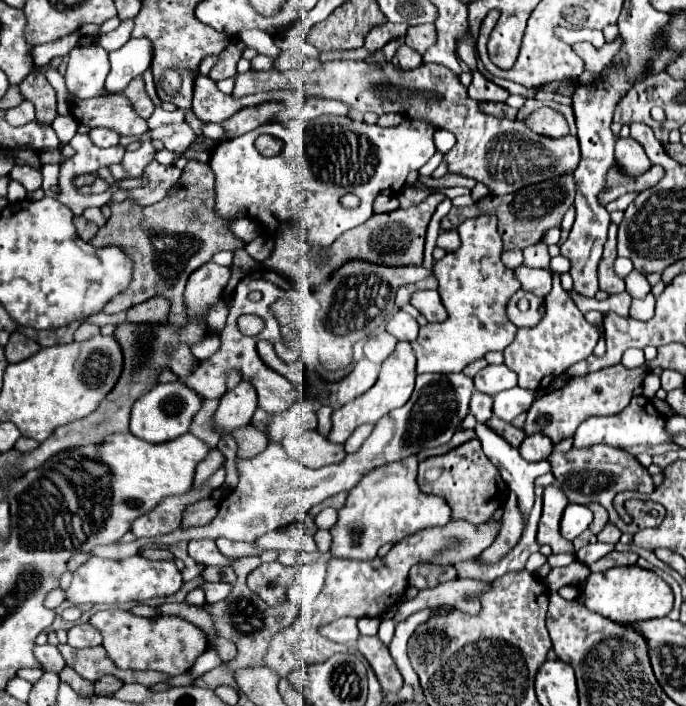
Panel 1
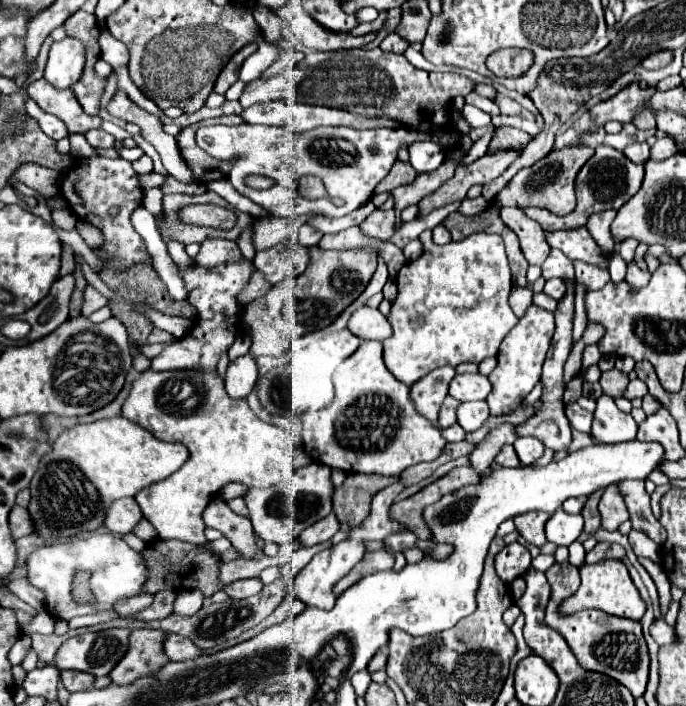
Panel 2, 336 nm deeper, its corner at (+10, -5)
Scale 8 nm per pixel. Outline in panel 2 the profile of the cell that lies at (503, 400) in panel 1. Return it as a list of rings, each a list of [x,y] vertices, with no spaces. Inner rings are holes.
[[[472,401],[472,403],[462,403],[456,411],[456,421],[464,431],[476,431],[484,425],[488,419],[488,405],[486,401]]]

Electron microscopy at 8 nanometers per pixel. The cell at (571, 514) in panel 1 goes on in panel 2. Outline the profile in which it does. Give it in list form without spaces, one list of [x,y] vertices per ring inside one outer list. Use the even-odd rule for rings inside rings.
[[[558,509],[546,523],[546,537],[556,545],[570,545],[582,533],[582,515],[570,515]]]

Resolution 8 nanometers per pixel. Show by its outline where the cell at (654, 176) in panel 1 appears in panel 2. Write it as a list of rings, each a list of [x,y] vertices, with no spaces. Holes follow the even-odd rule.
[[[600,145],[600,147],[596,147],[594,157],[588,159],[588,163],[578,173],[578,205],[570,215],[556,217],[554,213],[550,213],[546,209],[536,209],[536,207],[526,207],[524,213],[530,219],[538,221],[544,231],[578,229],[578,227],[584,227],[588,217],[594,213],[600,213],[604,209],[620,209],[628,199],[632,199],[638,193],[642,179],[644,179],[644,165],[634,165],[620,151]]]

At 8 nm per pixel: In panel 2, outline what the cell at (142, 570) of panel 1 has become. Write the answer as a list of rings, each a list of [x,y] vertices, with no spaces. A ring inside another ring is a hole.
[[[92,533],[84,539],[74,539],[68,543],[54,543],[54,545],[42,545],[34,549],[34,565],[28,569],[30,583],[44,591],[46,595],[46,611],[62,621],[70,621],[78,615],[88,615],[94,611],[112,609],[114,601],[134,597],[142,589],[142,583],[148,577],[148,569],[144,565],[144,559],[140,559],[140,553],[130,549],[124,539],[114,537],[112,533],[100,535]],[[78,571],[90,571],[90,589],[94,595],[94,603],[78,603],[72,597],[72,575]]]

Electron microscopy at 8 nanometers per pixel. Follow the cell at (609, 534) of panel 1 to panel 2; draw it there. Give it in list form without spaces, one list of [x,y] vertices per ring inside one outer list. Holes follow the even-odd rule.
[[[618,483],[604,489],[604,495],[600,499],[600,515],[602,515],[602,527],[608,531],[616,531],[620,523],[628,519],[628,509],[624,497],[618,491]]]

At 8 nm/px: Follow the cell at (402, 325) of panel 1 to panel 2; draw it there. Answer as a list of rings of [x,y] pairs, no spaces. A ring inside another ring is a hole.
[[[360,307],[356,309],[350,319],[348,319],[348,329],[358,337],[358,339],[378,339],[384,341],[386,337],[392,335],[392,327],[388,325],[388,319],[372,307]]]

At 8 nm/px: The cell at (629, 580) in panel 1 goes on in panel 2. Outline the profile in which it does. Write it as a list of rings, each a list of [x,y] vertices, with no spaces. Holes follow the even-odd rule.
[[[606,559],[596,565],[586,563],[580,567],[580,577],[582,577],[580,589],[572,595],[572,599],[568,597],[568,601],[564,601],[564,605],[562,605],[562,609],[566,613],[578,611],[578,609],[600,609],[604,613],[612,613],[616,617],[626,617],[626,619],[636,619],[636,621],[640,621],[642,615],[646,613],[646,603],[642,601],[636,585],[632,583],[628,569],[622,561]]]

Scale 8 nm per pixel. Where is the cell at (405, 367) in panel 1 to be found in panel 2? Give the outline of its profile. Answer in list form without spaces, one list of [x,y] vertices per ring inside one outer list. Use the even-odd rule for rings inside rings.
[[[362,341],[362,345],[348,357],[334,373],[334,401],[320,411],[306,411],[300,415],[302,423],[302,443],[304,451],[312,461],[324,463],[330,469],[342,469],[346,473],[378,473],[378,475],[398,475],[404,469],[434,461],[442,455],[446,445],[440,429],[424,419],[410,397],[410,387],[396,381],[382,361],[380,341]]]

